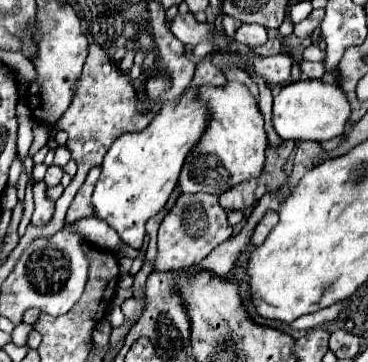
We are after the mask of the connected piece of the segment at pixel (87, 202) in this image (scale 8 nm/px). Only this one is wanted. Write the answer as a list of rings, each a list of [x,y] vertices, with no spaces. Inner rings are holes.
[[[81,189],[81,191],[77,191],[77,195],[75,195],[75,199],[73,199],[73,203],[71,203],[69,211],[67,211],[65,223],[73,223],[73,221],[83,219],[83,217],[89,217],[89,215],[93,215],[91,195],[89,195],[89,191],[83,191]]]

